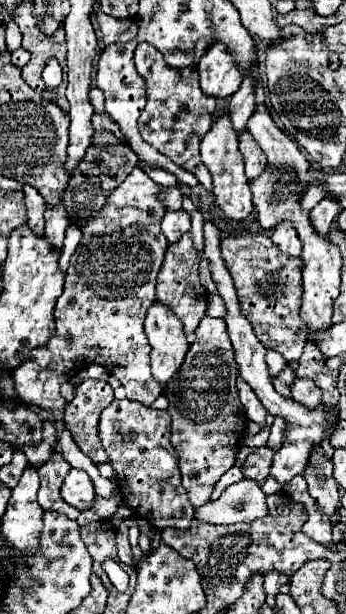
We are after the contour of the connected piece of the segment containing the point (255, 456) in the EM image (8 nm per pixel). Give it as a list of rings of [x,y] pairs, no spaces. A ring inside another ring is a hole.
[[[260,447],[254,453],[250,453],[244,461],[244,477],[250,477],[250,479],[262,483],[268,477],[272,455],[274,455],[274,451],[270,447]]]

